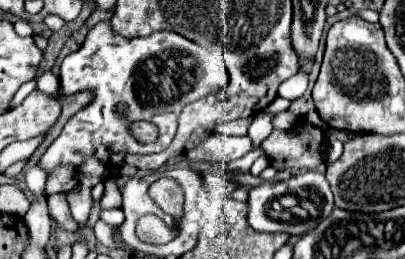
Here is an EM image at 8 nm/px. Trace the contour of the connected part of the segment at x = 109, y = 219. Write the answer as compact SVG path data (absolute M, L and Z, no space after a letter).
M122 208L100 210L100 220L104 220L110 226L120 226L124 222L124 212L122 212Z

